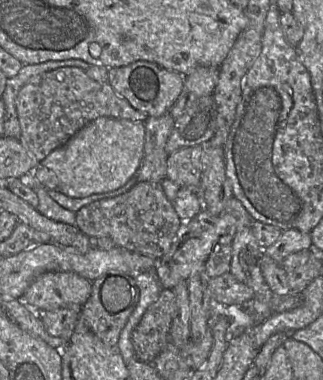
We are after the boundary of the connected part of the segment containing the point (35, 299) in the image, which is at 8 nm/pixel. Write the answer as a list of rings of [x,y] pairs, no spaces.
[[[45,272],[26,289],[22,301],[36,313],[78,308],[90,297],[92,282],[70,272]]]

